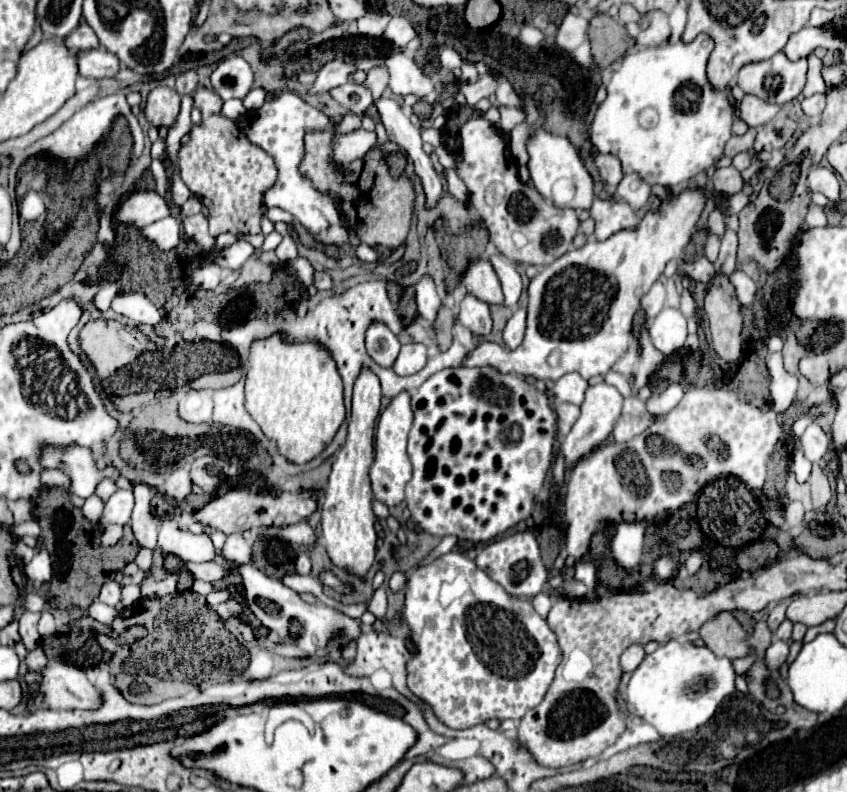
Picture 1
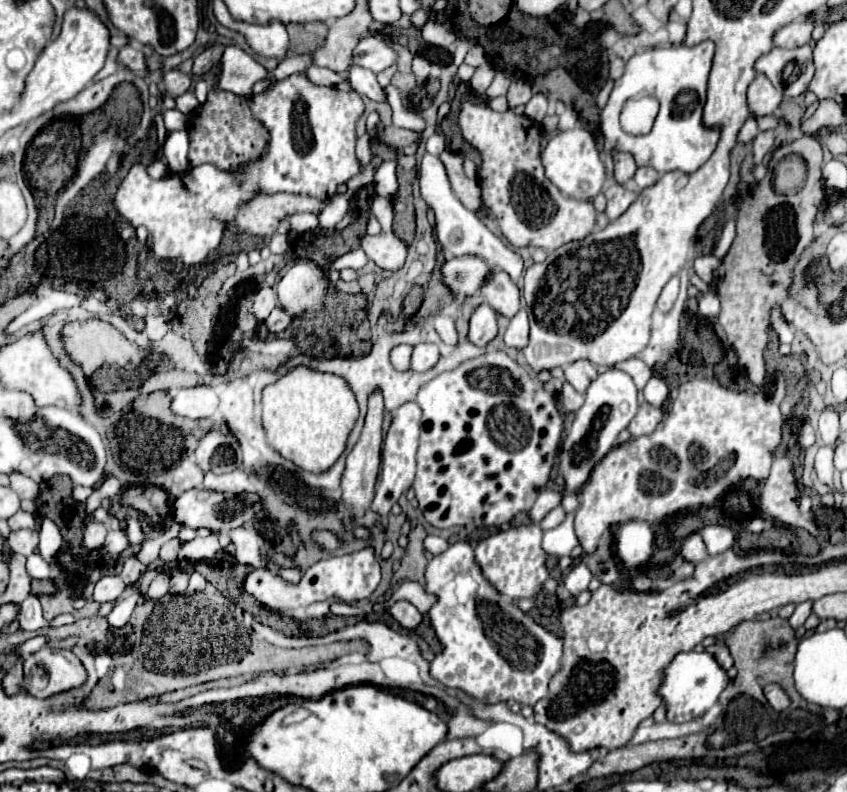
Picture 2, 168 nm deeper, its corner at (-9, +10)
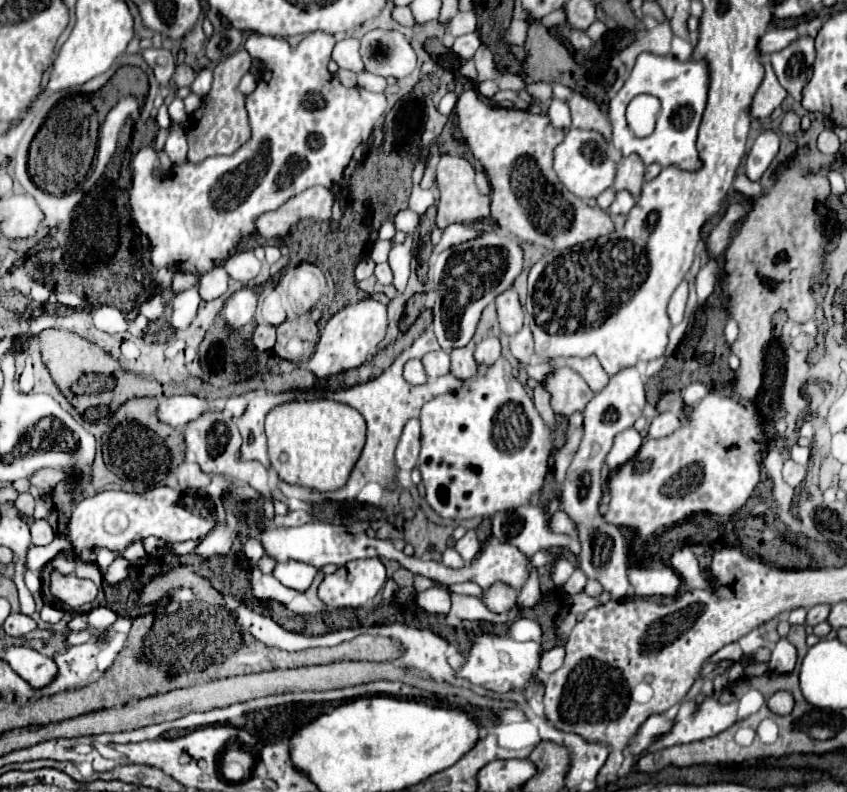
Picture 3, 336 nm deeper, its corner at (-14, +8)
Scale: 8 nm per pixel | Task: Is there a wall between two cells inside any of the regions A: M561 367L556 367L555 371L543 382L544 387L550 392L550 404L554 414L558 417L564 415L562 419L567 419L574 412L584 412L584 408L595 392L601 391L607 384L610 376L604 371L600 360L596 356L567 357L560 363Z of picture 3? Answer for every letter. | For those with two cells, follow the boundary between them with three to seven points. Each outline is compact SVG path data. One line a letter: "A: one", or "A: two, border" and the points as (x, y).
A: two, border (562, 362), (575, 370), (594, 392)

